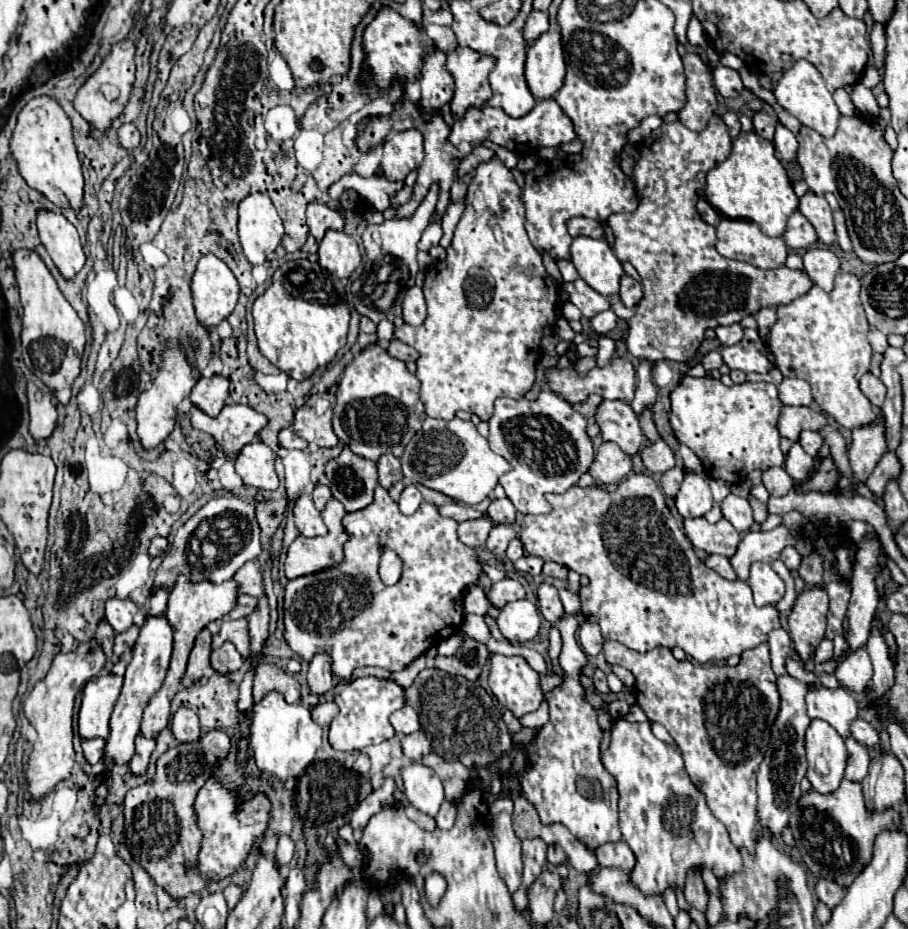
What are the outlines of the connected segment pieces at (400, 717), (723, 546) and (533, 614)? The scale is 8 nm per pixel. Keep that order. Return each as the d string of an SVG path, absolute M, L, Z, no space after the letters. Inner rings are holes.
M408 704L400 710L396 710L392 716L390 716L390 722L394 726L396 732L402 732L402 734L412 734L416 730L420 730L420 720L418 720L418 714L414 712L414 708L410 708Z
M704 516L686 518L684 532L696 548L708 554L722 554L726 558L732 558L740 544L740 534L726 518L722 518L716 524L710 524Z
M516 600L516 602L508 602L500 610L496 624L508 642L524 644L534 640L534 636L538 634L540 614L530 600Z

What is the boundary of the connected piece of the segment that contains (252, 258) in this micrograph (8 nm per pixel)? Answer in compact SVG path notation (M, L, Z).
M250 194L240 202L238 222L240 244L252 266L262 266L280 246L284 236L282 220L266 194Z

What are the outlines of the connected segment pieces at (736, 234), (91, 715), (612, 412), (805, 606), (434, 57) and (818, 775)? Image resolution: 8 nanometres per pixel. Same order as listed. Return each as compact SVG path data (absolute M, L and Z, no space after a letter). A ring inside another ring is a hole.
M722 218L716 226L716 250L732 260L748 262L756 268L770 270L786 262L788 248L782 238L772 238L750 220Z
M106 674L86 684L78 714L78 732L82 738L106 738L110 734L110 714L120 696L122 680L122 676Z
M604 400L596 410L596 422L604 442L616 442L630 458L640 452L644 436L638 426L638 418L628 404L620 400Z
M808 586L798 594L796 604L788 616L788 632L802 662L814 656L816 646L824 638L826 612L828 594L822 586Z
M430 52L424 60L420 70L420 86L422 86L422 110L428 120L432 110L438 110L454 96L454 78L446 68L446 54L444 52Z
M812 720L806 730L808 780L820 794L840 788L846 770L846 746L842 736L824 720Z

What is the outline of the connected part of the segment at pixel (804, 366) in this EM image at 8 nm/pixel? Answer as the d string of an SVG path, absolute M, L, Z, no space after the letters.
M838 274L834 282L832 292L824 292L816 284L812 284L810 292L806 296L800 296L792 300L790 304L782 304L776 308L776 322L770 326L770 352L776 358L776 368L786 376L786 378L802 378L812 386L812 396L818 408L844 426L846 430L854 428L864 428L876 422L878 414L876 408L862 396L858 380L870 372L870 360L872 360L872 348L866 338L868 334L868 320L864 314L864 308L860 304L860 280L854 274Z

